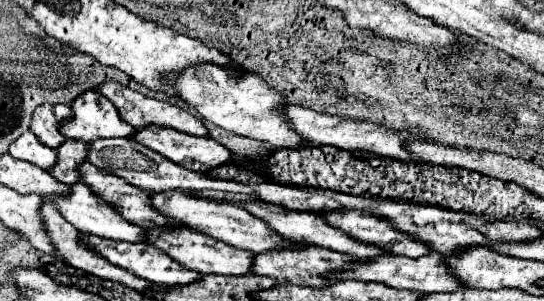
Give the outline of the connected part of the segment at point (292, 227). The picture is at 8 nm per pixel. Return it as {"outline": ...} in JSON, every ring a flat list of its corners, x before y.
{"outline":[[211,191,211,193,207,193,207,197,219,197,221,201,239,201,245,209,251,209,251,213,255,213,257,217,263,217,263,221,267,221,267,225,271,225,271,229,275,229,277,233,283,233,283,237,299,237,299,239,303,239,303,241,307,241,311,245,325,247,325,249,331,249,331,251,339,251,339,253,349,253,349,255,355,255,359,259,371,259,371,257,387,255,387,249,383,249,383,247,369,245,369,243,361,243,361,241,349,237,347,233,343,233,339,229,333,229,317,213,289,211,289,209,279,207,279,205,273,205,273,203,263,203,261,199,247,199,247,197,241,199,241,195,233,195,233,193,217,193,217,191]]}

